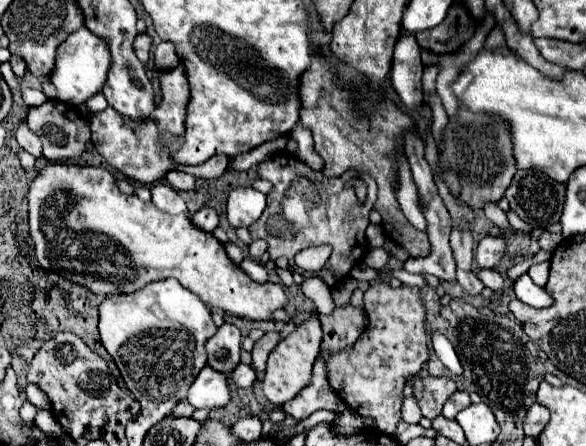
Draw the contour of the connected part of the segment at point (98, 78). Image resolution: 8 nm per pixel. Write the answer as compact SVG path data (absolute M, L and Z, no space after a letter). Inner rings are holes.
M87 26L73 32L57 50L57 62L51 72L51 82L57 88L57 98L67 104L83 104L93 94L101 92L107 80L111 64L111 52L107 50L107 42L87 30Z

